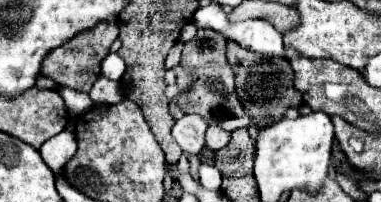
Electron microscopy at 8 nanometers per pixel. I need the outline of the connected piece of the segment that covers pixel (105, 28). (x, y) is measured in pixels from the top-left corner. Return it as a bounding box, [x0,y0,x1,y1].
[42,23,118,91]

